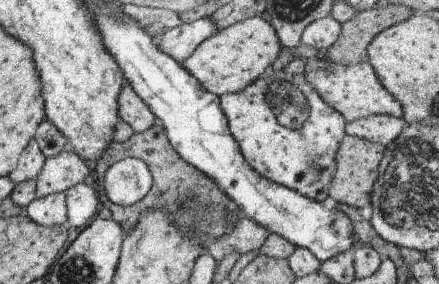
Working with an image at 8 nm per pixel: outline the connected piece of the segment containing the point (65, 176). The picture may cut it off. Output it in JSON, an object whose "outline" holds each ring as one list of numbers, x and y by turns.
{"outline":[[70,148,63,149,59,155,45,160,36,179,37,198,67,191,90,174,93,174,92,164]]}

